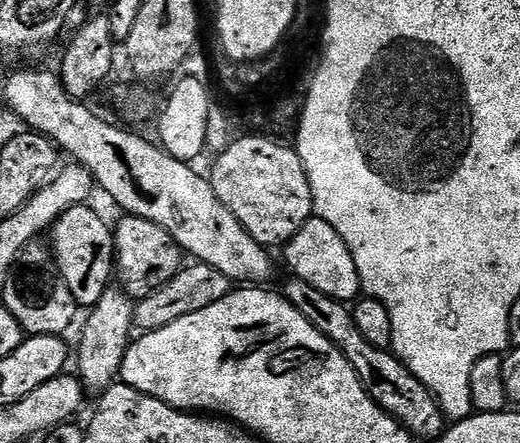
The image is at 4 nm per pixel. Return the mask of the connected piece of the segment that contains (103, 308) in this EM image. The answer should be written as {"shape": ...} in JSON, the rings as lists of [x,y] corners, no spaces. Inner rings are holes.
{"shape":[[[111,287],[97,303],[92,306],[90,318],[82,329],[82,342],[76,345],[77,372],[85,388],[105,391],[119,380],[122,360],[132,340],[130,332],[136,329],[136,305],[125,288]],[[82,372],[82,373],[81,373]]]}

